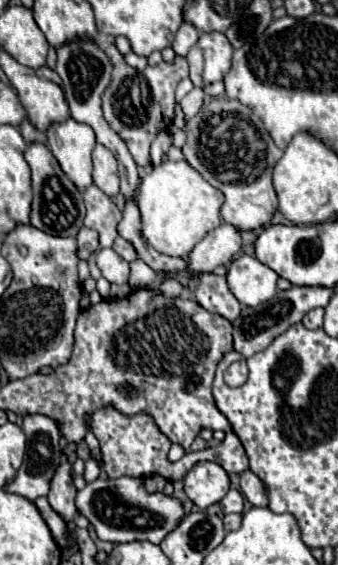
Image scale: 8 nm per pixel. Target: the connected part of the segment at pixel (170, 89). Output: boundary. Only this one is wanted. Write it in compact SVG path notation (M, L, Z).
M110 45L106 49L106 55L112 61L112 79L110 85L102 93L102 111L108 125L122 137L122 141L128 145L134 161L142 167L150 165L150 143L158 135L158 131L166 129L164 115L162 115L162 103L174 99L174 91L178 81L188 77L188 63L184 57L176 55L174 63L158 63L154 67L146 67L144 71L132 69L126 65L122 53L116 49L116 45Z

